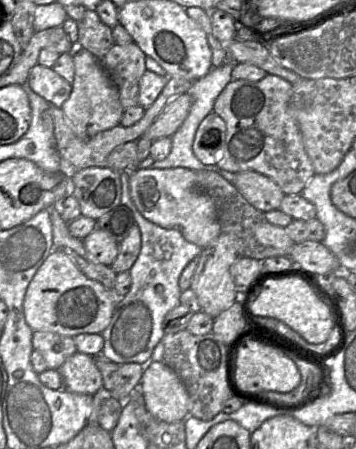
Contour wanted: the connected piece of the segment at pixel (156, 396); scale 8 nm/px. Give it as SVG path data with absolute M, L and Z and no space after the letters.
M152 362L141 379L147 410L167 423L190 415L190 398L181 378L164 362Z

